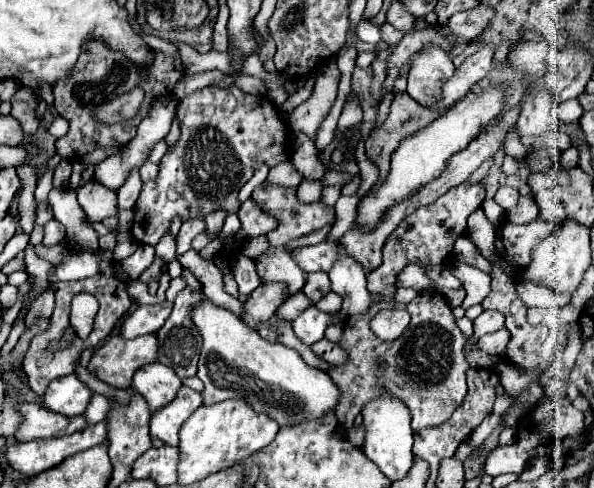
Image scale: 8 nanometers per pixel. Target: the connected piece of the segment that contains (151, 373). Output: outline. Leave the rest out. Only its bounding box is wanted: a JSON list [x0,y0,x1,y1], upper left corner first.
[132,362,182,414]

